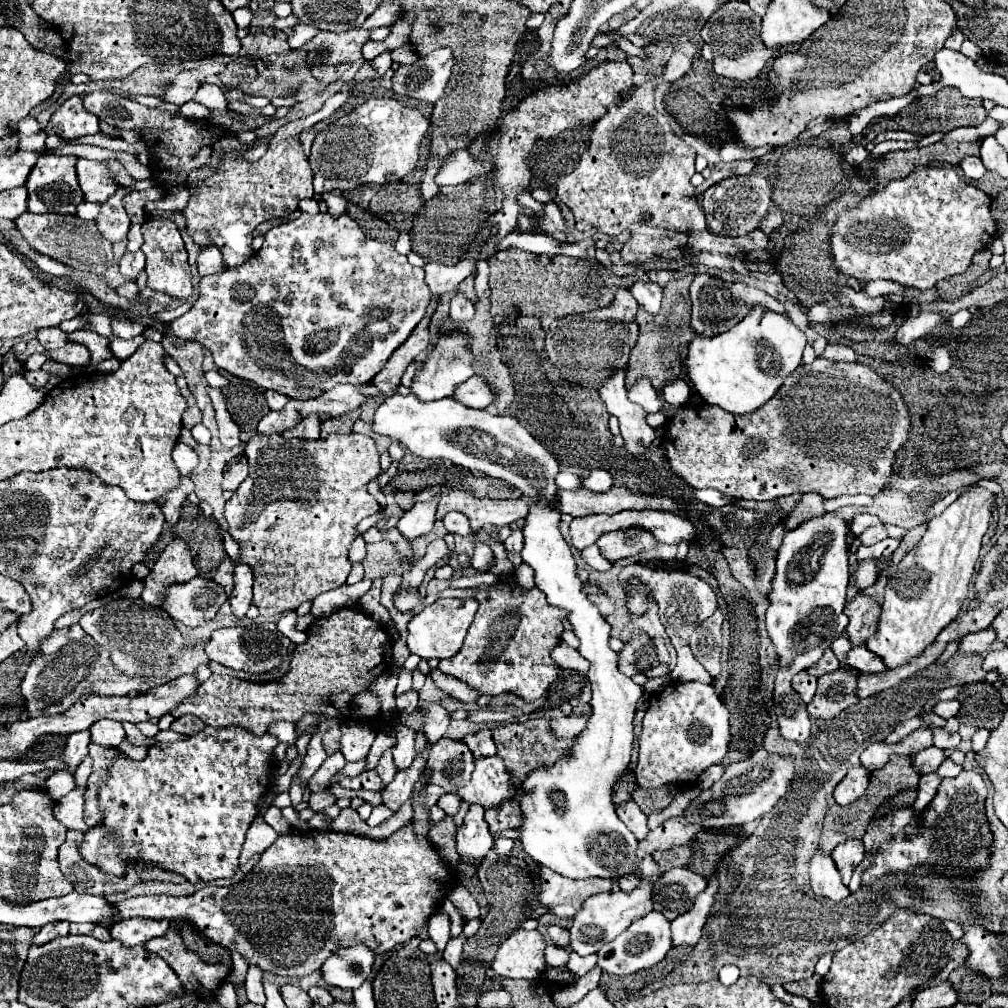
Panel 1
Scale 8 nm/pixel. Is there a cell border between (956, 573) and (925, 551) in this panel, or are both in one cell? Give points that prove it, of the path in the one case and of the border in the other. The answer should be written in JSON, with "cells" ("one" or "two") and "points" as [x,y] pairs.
{"cells":"one","points":[[937,570]]}

